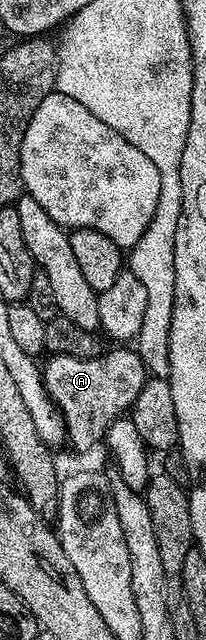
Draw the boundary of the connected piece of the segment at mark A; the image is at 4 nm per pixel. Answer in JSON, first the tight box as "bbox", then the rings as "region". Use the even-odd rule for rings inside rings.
{"bbox":[42,346,150,452],"region":[[[116,346],[113,348],[116,348],[113,352],[104,350],[94,358],[49,355],[42,364],[46,390],[50,394],[50,398],[56,403],[56,409],[64,417],[67,443],[69,445],[72,443],[80,452],[90,451],[99,440],[101,443],[105,439],[108,428],[115,420],[121,419],[131,409],[138,394],[142,394],[142,386],[150,378],[142,358],[136,353],[135,347]]]}

